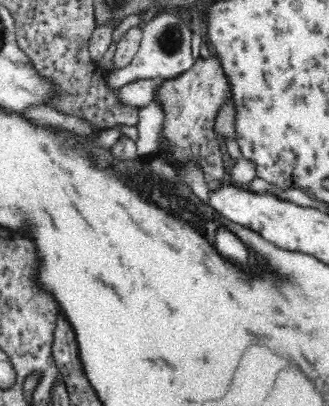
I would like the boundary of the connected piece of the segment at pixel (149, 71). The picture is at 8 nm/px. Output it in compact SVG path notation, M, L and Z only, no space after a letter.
M161 14L141 26L142 38L139 51L130 65L122 70L114 69L106 74L104 85L108 91L116 91L125 84L137 80L169 81L178 79L195 63L190 49L192 33L189 21L180 14Z

